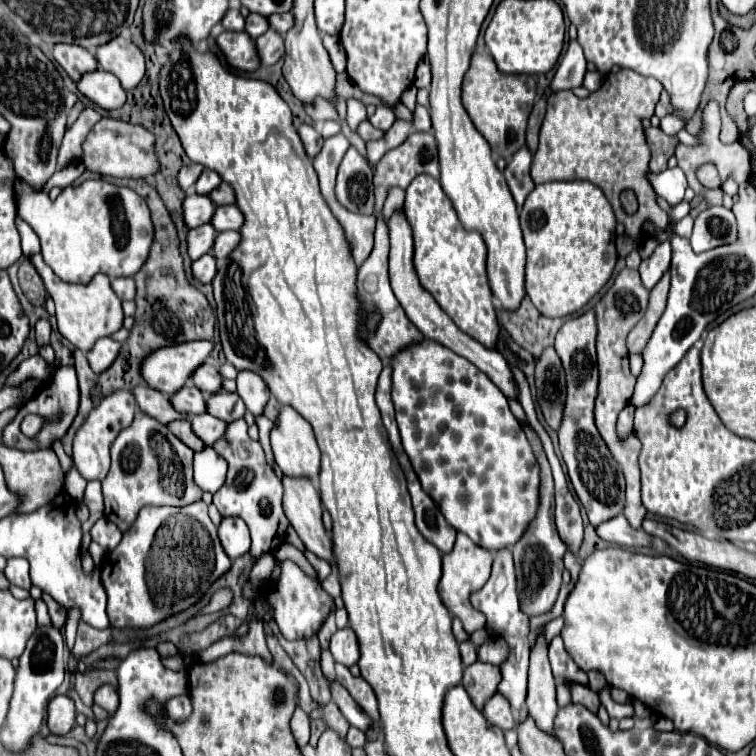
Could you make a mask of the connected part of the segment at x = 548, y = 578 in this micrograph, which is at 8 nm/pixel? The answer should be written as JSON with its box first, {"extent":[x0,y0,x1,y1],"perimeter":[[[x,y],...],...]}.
{"extent":[512,425,566,615],"perimeter":[[[522,425],[522,429],[526,431],[526,435],[528,435],[528,439],[532,443],[532,449],[536,453],[536,459],[540,463],[542,485],[540,485],[540,509],[538,509],[538,515],[536,515],[534,523],[530,523],[524,537],[514,545],[512,553],[514,553],[516,575],[518,575],[518,597],[520,597],[520,603],[522,603],[522,611],[526,611],[526,615],[544,615],[544,613],[552,611],[552,607],[554,607],[554,603],[558,599],[560,587],[562,587],[562,571],[564,571],[562,557],[566,553],[566,545],[560,541],[556,525],[554,525],[554,479],[552,479],[548,459],[546,459],[544,451],[542,451],[542,443],[540,443],[538,435],[532,429],[528,429],[524,425]]]}

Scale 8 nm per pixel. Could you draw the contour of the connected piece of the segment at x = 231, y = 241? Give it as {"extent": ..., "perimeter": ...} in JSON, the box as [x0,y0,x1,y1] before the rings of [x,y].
{"extent":[214,231,238,259],"perimeter":[[[224,231],[224,233],[218,233],[216,241],[214,241],[214,255],[216,259],[226,259],[230,257],[230,251],[234,251],[234,247],[238,245],[238,231]]]}

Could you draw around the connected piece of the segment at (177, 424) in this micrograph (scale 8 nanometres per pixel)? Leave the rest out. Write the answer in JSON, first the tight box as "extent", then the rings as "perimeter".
{"extent":[168,421,206,451],"perimeter":[[[174,421],[174,423],[170,423],[168,427],[170,427],[170,431],[172,431],[180,441],[184,441],[192,451],[200,451],[202,447],[206,447],[206,443],[198,441],[198,437],[194,435],[194,431],[192,431],[192,427],[190,427],[190,421]]]}

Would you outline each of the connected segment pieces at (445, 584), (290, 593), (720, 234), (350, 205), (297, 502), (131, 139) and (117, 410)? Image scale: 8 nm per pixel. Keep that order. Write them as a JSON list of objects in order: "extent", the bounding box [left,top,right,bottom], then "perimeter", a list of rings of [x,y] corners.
[{"extent":[438,533,492,633],"perimeter":[[[458,533],[458,537],[456,537],[456,545],[454,545],[452,553],[446,553],[442,557],[442,579],[438,585],[440,597],[442,597],[444,605],[448,607],[448,611],[462,621],[462,625],[468,633],[482,629],[486,623],[486,619],[482,619],[482,611],[474,611],[474,607],[470,607],[470,595],[474,591],[478,591],[478,587],[484,587],[486,579],[490,579],[490,563],[492,563],[492,553],[474,545],[462,533]]]},{"extent":[270,560,336,641],"perimeter":[[[290,560],[281,562],[280,581],[270,589],[270,603],[274,607],[274,621],[280,627],[280,633],[288,641],[298,639],[310,639],[318,635],[322,623],[328,619],[328,615],[336,609],[334,599],[322,589],[322,583],[318,577],[306,575],[296,563]]]},{"extent":[690,207,738,253],"perimeter":[[[710,207],[696,217],[690,243],[696,253],[702,253],[726,243],[734,243],[734,239],[738,239],[734,213],[726,207]]]},{"extent":[336,145,374,215],"perimeter":[[[350,145],[336,179],[336,197],[348,211],[374,215],[374,185],[370,163]]]},{"extent":[284,477,336,571],"perimeter":[[[284,477],[284,509],[304,547],[316,557],[328,561],[336,571],[332,539],[322,523],[320,491],[312,479]]]},{"extent":[84,117,160,179],"perimeter":[[[104,117],[98,121],[84,141],[84,165],[96,175],[146,179],[160,171],[160,159],[156,153],[156,135],[142,125],[132,125],[120,119]]]},{"extent":[74,391,139,481],"perimeter":[[[116,391],[100,399],[100,403],[90,411],[86,423],[78,429],[74,437],[74,465],[86,481],[102,481],[108,475],[110,467],[110,443],[116,435],[132,423],[132,417],[139,411],[134,395],[130,391]]]}]

